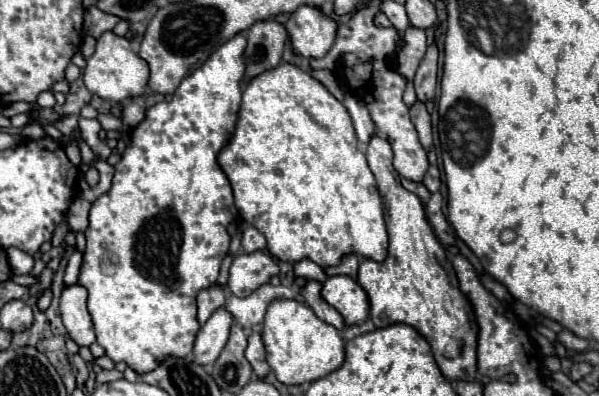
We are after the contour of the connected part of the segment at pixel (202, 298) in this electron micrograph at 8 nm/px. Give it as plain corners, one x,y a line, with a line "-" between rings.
213,283
211,287
203,289
197,295
197,307
199,307
197,319
199,319
199,323
203,325
209,319
209,315
213,315
213,311
221,309
223,305
225,305
225,291
219,283

